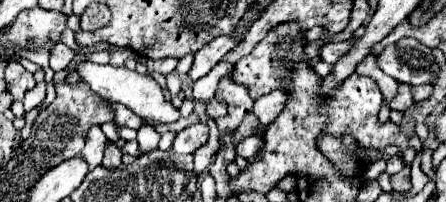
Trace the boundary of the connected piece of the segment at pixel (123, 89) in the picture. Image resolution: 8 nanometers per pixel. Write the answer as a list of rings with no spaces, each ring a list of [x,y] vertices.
[[[79,62],[77,64],[77,72],[79,72],[81,80],[91,86],[93,92],[101,94],[103,98],[107,98],[111,102],[117,102],[117,104],[127,106],[129,110],[133,110],[143,120],[143,124],[159,126],[159,124],[177,122],[181,118],[179,110],[171,102],[167,102],[163,98],[161,86],[151,76],[139,74],[137,70],[127,70],[125,66],[115,68],[111,64],[91,64],[91,62]]]

